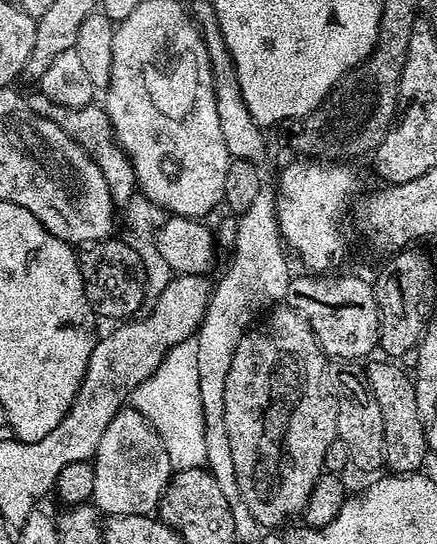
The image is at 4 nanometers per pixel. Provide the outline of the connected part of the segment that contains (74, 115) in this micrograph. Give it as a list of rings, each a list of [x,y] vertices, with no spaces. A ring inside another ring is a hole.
[[[35,90],[33,94],[28,93],[26,98],[28,100],[28,107],[37,116],[43,116],[44,119],[51,119],[53,123],[63,128],[69,136],[96,157],[104,174],[104,179],[107,180],[114,205],[123,206],[127,200],[133,198],[137,192],[137,178],[134,176],[134,168],[130,164],[129,158],[126,157],[120,146],[117,145],[113,137],[110,118],[102,107],[92,104],[82,109],[63,108],[62,105],[49,101],[46,94],[40,90]],[[119,172],[121,177],[119,177]]]

